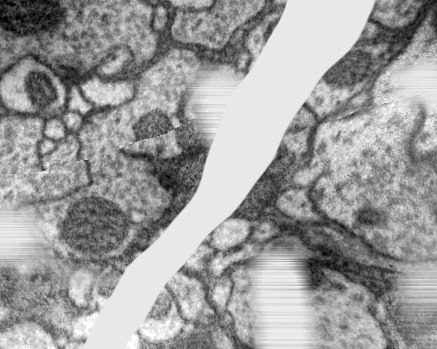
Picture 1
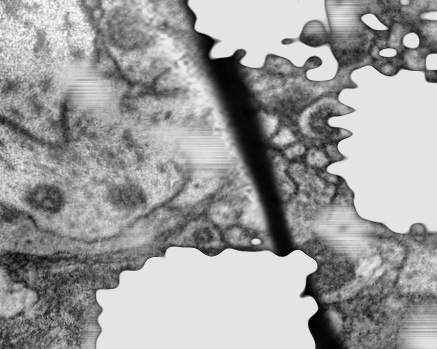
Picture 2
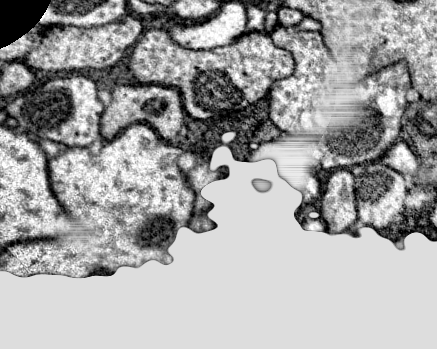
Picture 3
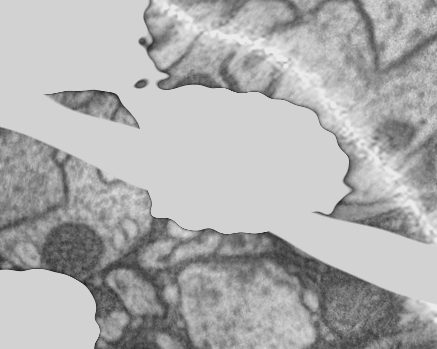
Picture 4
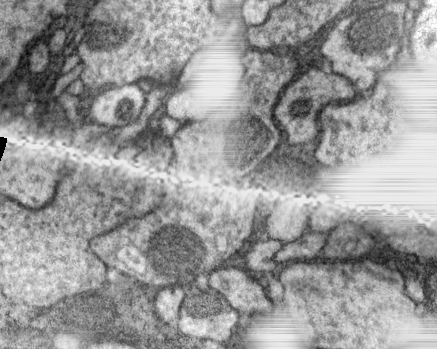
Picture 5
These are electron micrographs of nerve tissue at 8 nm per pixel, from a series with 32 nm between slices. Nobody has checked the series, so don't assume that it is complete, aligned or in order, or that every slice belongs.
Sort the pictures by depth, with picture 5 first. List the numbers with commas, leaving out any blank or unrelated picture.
5, 4, 3, 2, 1

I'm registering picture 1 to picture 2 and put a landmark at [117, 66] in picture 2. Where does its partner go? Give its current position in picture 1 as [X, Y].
[348, 100]

